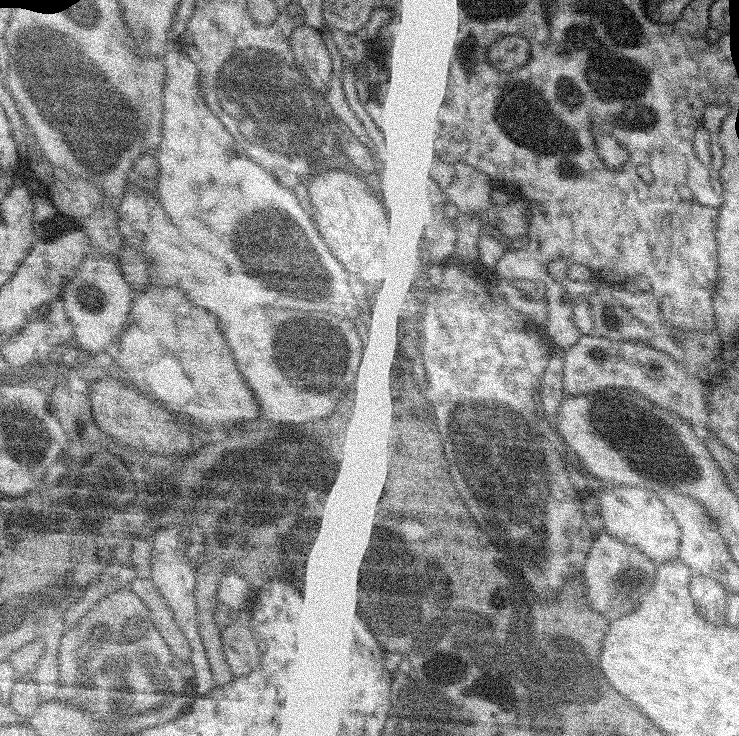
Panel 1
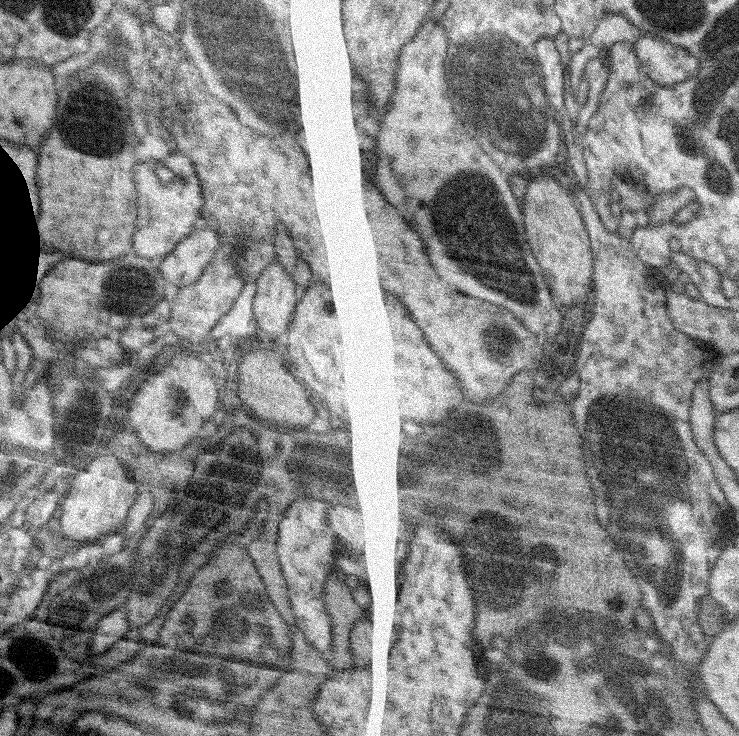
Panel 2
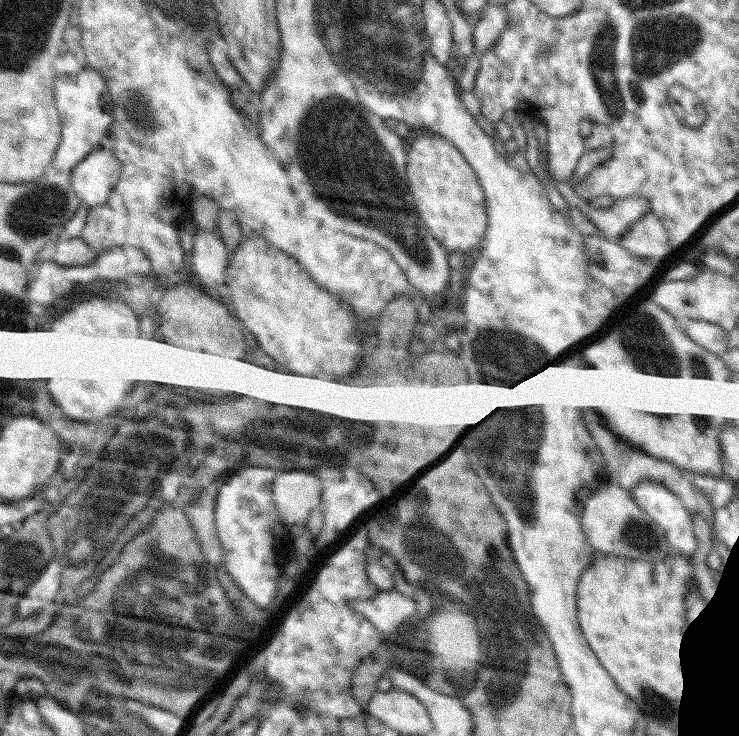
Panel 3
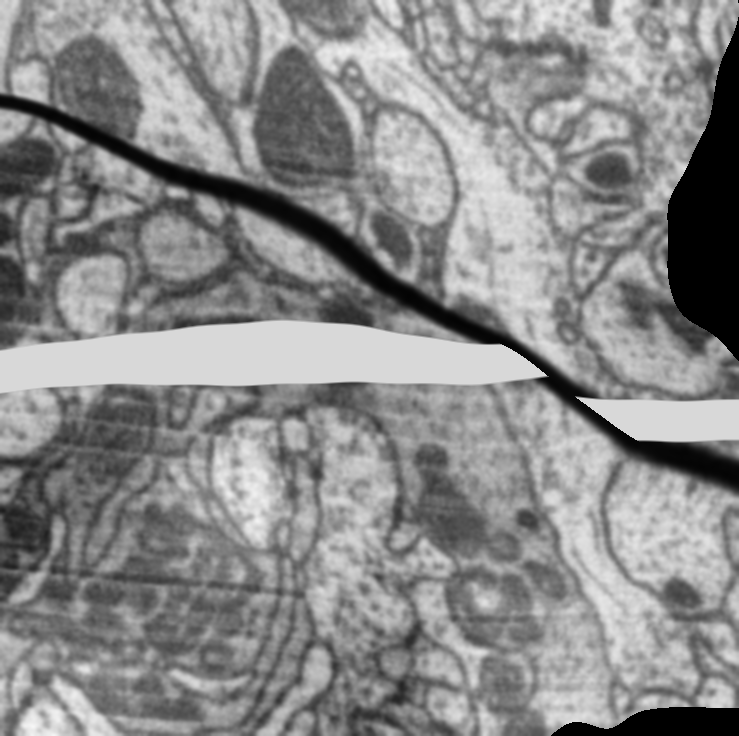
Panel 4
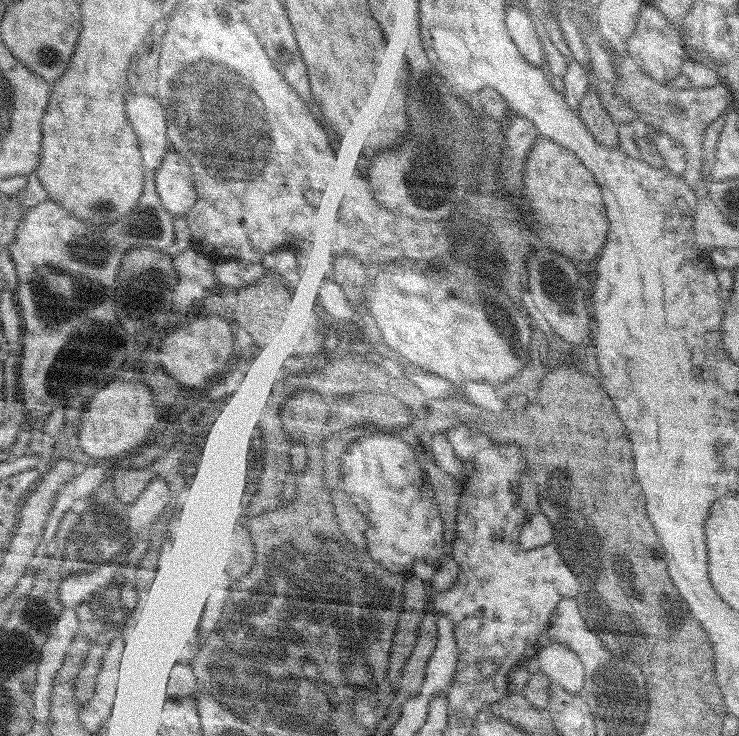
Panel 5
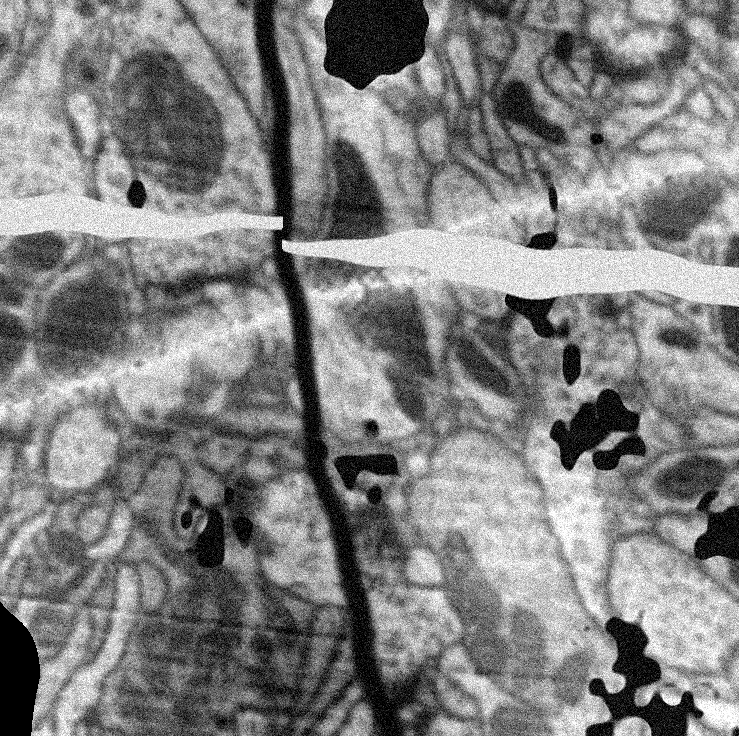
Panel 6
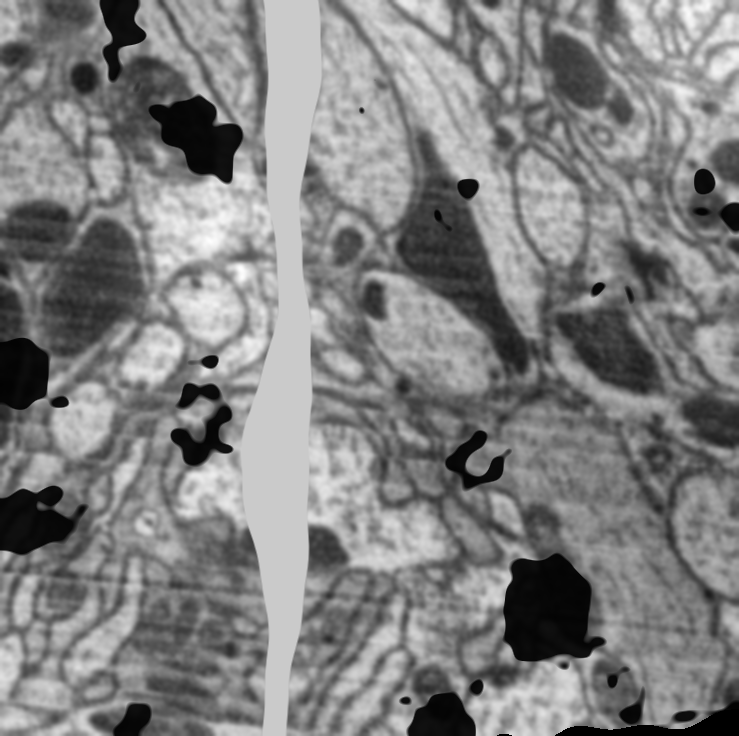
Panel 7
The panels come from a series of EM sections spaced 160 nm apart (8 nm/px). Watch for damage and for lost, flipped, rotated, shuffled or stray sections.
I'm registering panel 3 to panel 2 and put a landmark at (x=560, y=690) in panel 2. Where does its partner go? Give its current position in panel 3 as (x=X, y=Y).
(x=448, y=630)

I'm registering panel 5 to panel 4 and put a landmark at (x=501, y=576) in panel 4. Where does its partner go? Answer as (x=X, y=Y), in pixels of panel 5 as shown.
(x=617, y=590)

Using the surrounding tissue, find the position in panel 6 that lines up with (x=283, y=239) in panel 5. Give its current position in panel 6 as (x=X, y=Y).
(x=227, y=266)

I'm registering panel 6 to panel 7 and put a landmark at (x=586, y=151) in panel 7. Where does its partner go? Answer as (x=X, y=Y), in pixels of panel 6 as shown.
(x=521, y=175)

